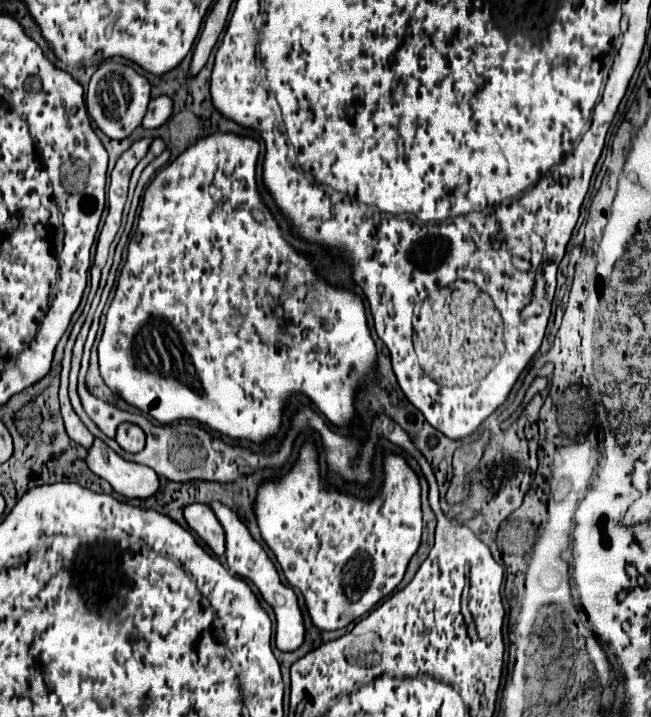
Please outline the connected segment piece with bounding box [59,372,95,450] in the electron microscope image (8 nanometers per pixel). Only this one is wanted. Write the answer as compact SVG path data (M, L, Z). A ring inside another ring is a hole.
M61 372L61 388L59 388L59 400L61 400L61 416L63 416L63 422L65 422L65 430L69 434L71 440L75 440L79 446L83 448L91 448L93 446L93 434L85 428L85 424L79 420L79 416L73 412L71 408L71 402L69 402L69 396L67 396L67 380L69 372Z

